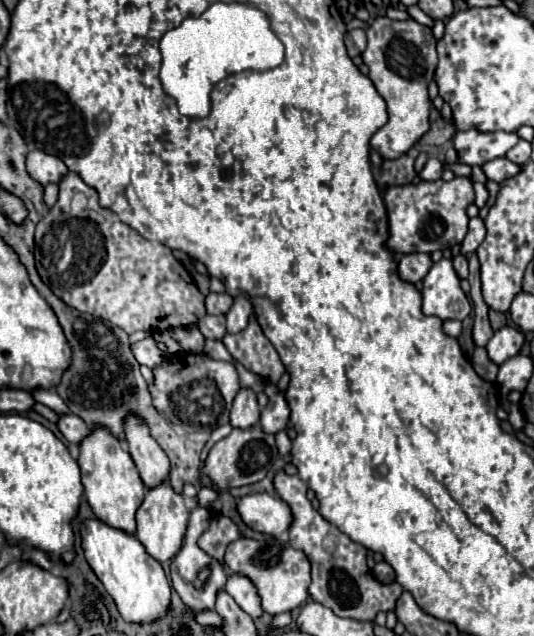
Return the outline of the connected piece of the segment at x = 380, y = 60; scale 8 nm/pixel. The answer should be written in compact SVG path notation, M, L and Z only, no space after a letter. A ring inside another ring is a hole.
M377 18L367 28L367 50L361 54L361 58L369 66L369 78L381 98L387 102L389 112L389 122L375 132L371 146L385 160L403 156L403 152L419 142L421 136L429 130L431 98L427 86L433 80L437 68L435 44L437 40L431 30L415 20L397 22L391 18Z

